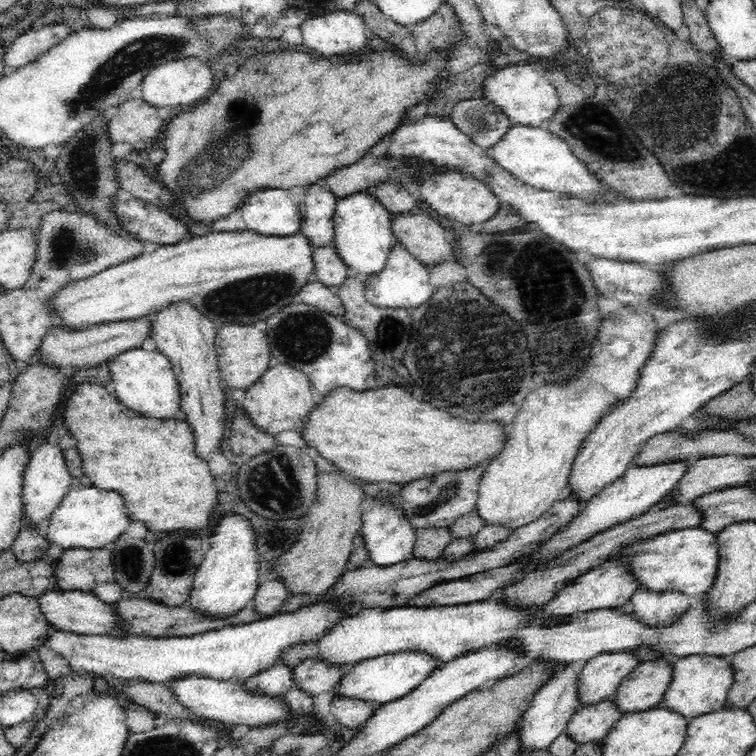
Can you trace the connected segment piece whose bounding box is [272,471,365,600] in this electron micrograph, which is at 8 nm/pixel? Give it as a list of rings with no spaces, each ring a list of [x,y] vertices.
[[[340,471],[319,472],[316,500],[305,514],[305,527],[290,550],[276,558],[272,568],[284,583],[289,596],[313,596],[315,600],[337,583],[349,570],[353,544],[363,520],[360,504],[365,499],[360,482],[346,480]]]

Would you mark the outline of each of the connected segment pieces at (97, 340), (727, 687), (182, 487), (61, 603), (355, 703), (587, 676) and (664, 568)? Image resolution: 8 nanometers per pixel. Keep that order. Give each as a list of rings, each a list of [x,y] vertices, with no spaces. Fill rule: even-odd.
[[[153,315],[142,318],[104,323],[101,325],[83,328],[82,330],[64,329],[64,327],[52,326],[40,344],[40,352],[34,356],[34,362],[51,362],[56,366],[74,366],[77,370],[82,366],[92,368],[108,358],[114,358],[128,350],[139,348],[143,341],[148,338],[148,330]]]
[[[696,654],[677,658],[673,664],[674,680],[663,696],[662,705],[691,719],[698,714],[712,712],[727,703],[736,675],[729,657]]]
[[[90,383],[75,388],[67,400],[63,415],[66,428],[78,440],[76,448],[80,452],[78,454],[76,448],[68,447],[63,450],[68,472],[74,478],[88,476],[96,488],[122,494],[130,520],[144,522],[154,532],[204,530],[212,524],[222,479],[213,478],[208,460],[196,454],[195,434],[188,421],[156,420],[142,416],[139,412],[124,408],[118,397],[106,392],[104,386]]]
[[[48,590],[37,598],[44,618],[56,630],[69,630],[80,634],[109,634],[110,636],[122,635],[118,627],[118,615],[114,606],[104,603],[91,592],[82,590]]]
[[[331,693],[330,712],[342,726],[348,729],[362,729],[372,718],[377,705],[372,700],[360,700],[353,696]]]
[[[632,650],[604,652],[588,658],[581,664],[579,704],[594,704],[613,696],[638,663]]]
[[[686,527],[650,537],[632,546],[620,549],[632,567],[632,575],[639,586],[654,592],[676,590],[682,594],[704,600],[714,586],[720,564],[719,543],[716,534],[705,528]]]

